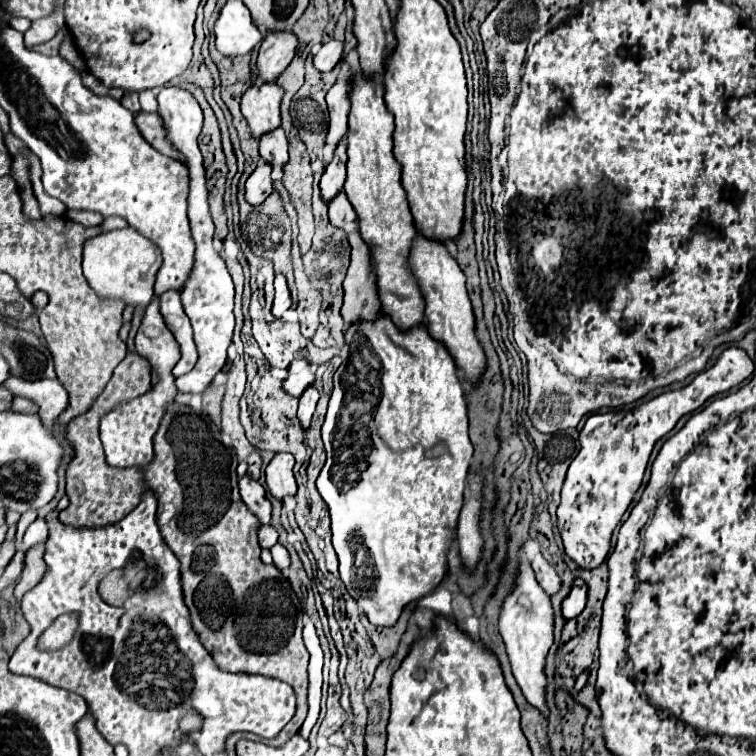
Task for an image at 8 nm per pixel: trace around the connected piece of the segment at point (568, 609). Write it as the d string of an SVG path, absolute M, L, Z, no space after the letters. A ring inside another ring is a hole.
M577 578L571 594L563 602L563 616L565 616L565 620L579 616L583 612L585 604L587 604L587 584L581 578Z

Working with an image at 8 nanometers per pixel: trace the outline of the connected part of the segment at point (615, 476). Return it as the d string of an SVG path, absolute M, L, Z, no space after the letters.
M729 346L719 354L711 368L699 372L687 386L663 392L631 410L597 412L589 416L579 434L581 450L569 466L561 492L561 504L557 508L557 528L563 536L565 554L577 566L591 570L607 558L611 532L619 524L643 482L655 442L669 434L681 416L699 410L715 394L723 394L741 384L753 374L753 370L755 364L747 352L737 346Z

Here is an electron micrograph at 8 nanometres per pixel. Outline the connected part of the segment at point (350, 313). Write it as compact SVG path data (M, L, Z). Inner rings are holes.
M359 232L349 234L349 242L353 250L351 250L351 266L343 282L345 302L341 308L341 316L347 326L361 320L373 322L379 316L379 308L381 308L375 276L373 276L371 252L367 244L359 238Z

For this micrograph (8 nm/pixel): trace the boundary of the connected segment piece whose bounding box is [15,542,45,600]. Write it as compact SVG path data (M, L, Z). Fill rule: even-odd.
M45 542L33 546L27 556L25 556L25 568L21 574L21 580L15 586L15 598L23 598L25 592L29 592L33 586L39 584L39 578L45 572L45 562L43 562L43 554L45 554Z

